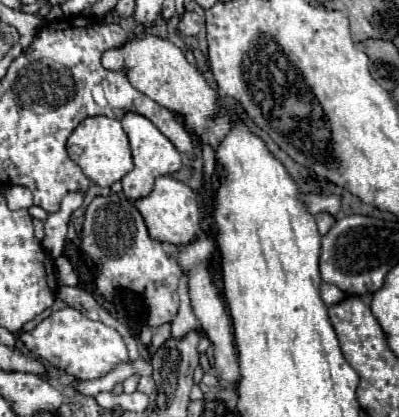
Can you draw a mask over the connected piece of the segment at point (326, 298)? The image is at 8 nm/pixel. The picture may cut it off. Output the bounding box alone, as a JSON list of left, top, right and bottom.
[321,284,345,304]

